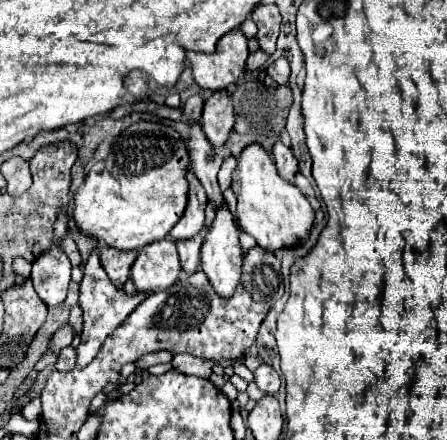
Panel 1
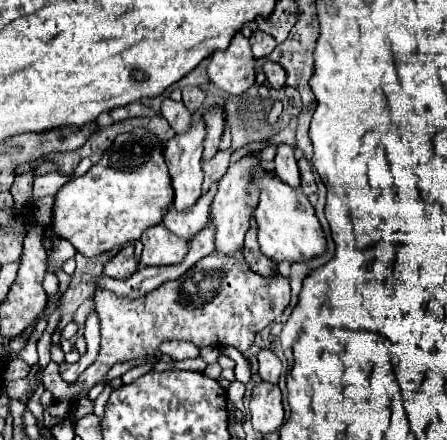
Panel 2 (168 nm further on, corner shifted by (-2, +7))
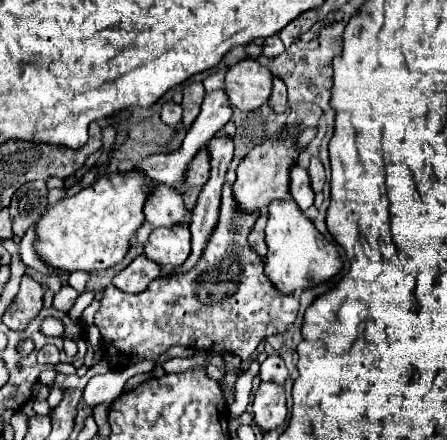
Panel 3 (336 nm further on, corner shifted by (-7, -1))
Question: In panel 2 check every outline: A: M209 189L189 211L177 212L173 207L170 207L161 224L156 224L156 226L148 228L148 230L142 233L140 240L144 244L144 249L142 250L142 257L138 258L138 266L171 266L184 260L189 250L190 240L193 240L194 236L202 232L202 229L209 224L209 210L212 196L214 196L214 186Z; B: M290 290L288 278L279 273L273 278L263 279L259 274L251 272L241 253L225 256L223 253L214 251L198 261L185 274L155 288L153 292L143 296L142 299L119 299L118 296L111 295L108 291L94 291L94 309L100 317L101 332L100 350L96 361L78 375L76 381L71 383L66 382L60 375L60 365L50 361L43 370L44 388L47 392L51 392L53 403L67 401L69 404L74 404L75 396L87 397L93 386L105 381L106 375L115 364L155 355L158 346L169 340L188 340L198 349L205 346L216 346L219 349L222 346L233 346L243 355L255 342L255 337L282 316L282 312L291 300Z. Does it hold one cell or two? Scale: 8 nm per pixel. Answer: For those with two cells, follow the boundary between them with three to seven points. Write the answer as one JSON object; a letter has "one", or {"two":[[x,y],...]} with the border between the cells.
{"A":{"two":[[161,224],[175,235],[188,243]]},"B":"one"}

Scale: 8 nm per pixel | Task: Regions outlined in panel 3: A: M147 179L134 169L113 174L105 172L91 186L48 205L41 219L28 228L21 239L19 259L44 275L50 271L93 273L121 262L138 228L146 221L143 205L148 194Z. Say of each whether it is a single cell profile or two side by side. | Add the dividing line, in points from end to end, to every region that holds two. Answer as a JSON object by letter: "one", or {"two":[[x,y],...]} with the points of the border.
{"A":{"two":[[36,224],[34,228],[33,249],[38,258],[50,270]]}}

